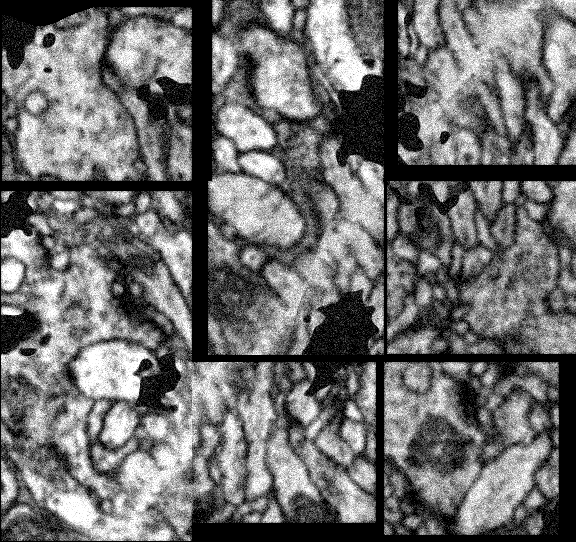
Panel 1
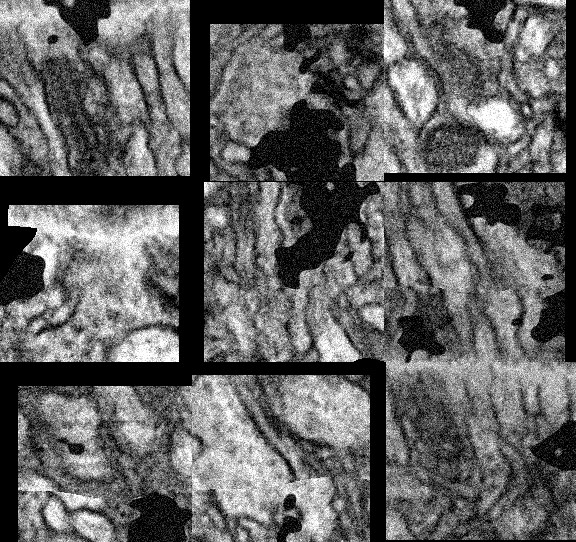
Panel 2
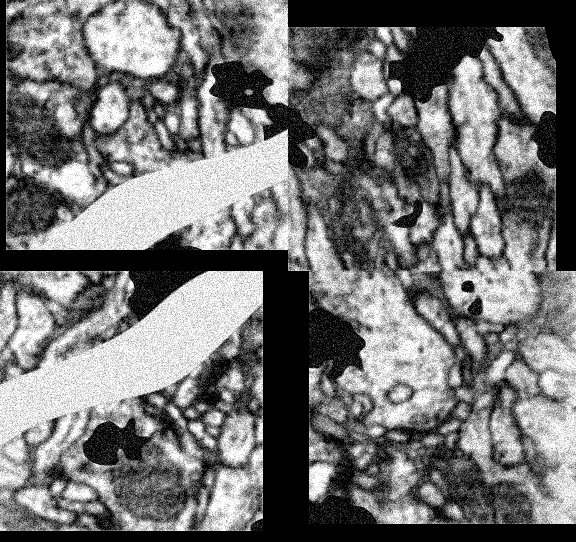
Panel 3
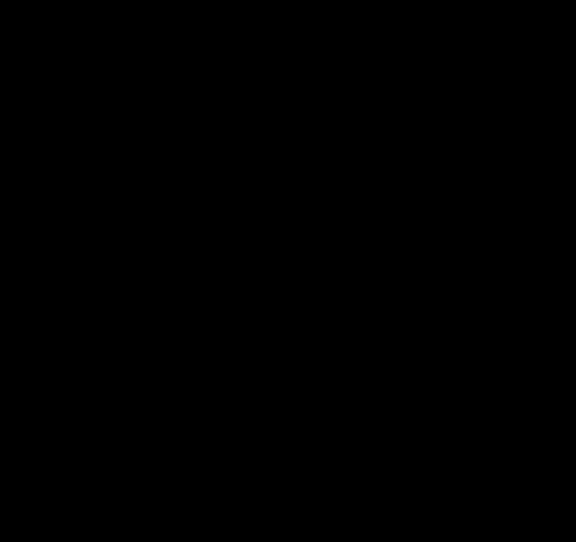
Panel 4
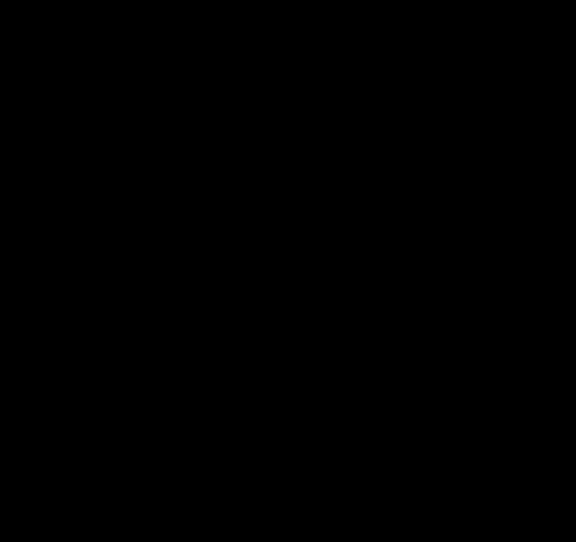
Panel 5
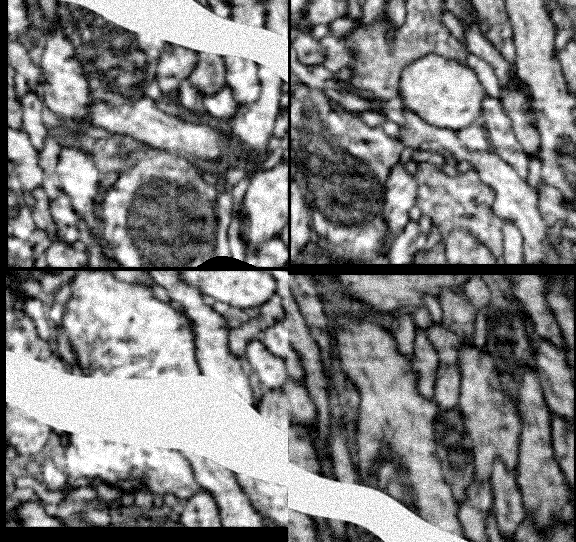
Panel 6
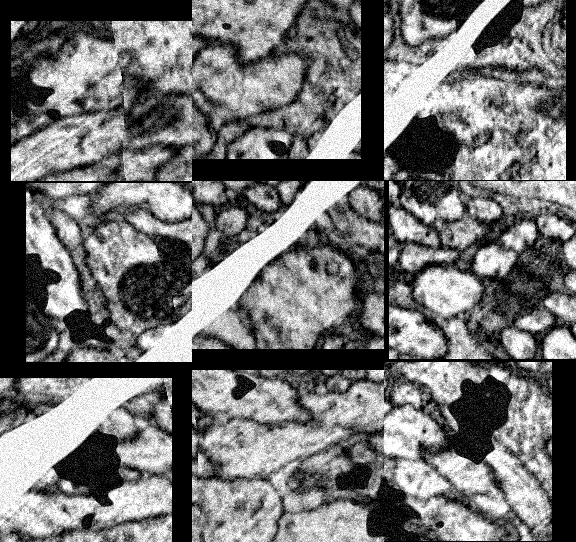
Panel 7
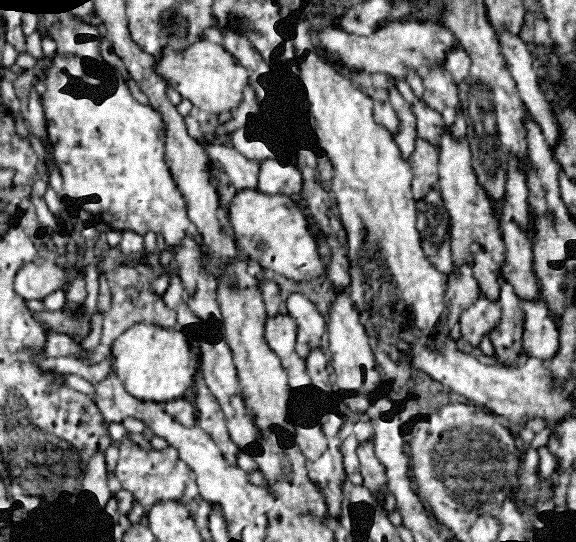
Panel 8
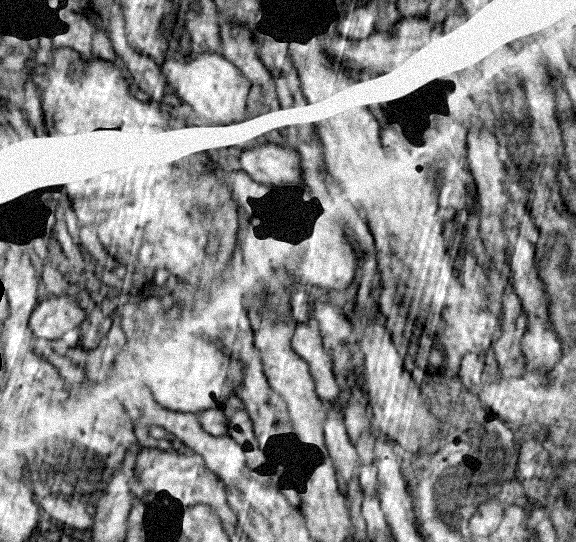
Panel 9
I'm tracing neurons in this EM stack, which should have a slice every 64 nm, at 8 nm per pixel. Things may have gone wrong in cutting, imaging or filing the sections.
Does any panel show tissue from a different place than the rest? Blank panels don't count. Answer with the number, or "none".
7

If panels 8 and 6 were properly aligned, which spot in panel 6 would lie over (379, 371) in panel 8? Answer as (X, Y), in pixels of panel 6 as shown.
(101, 112)

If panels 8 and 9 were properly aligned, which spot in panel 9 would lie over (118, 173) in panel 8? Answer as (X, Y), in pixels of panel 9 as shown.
(128, 205)

